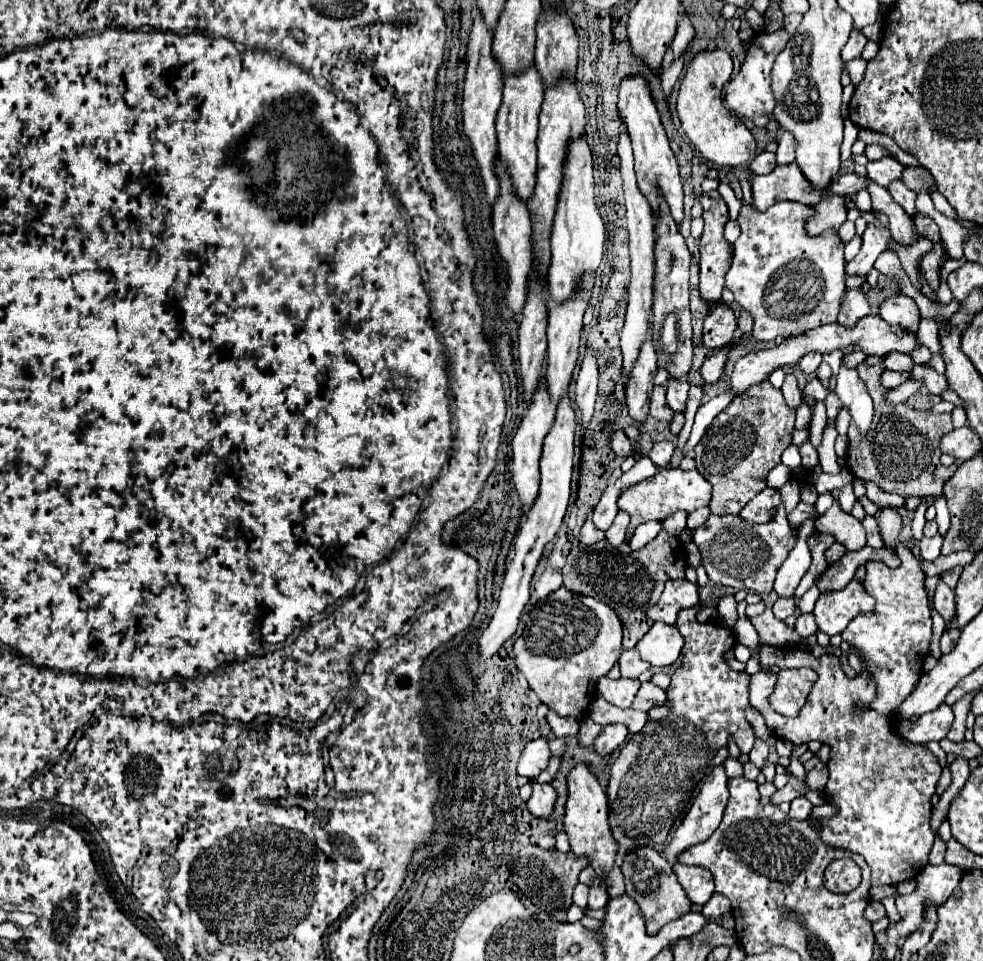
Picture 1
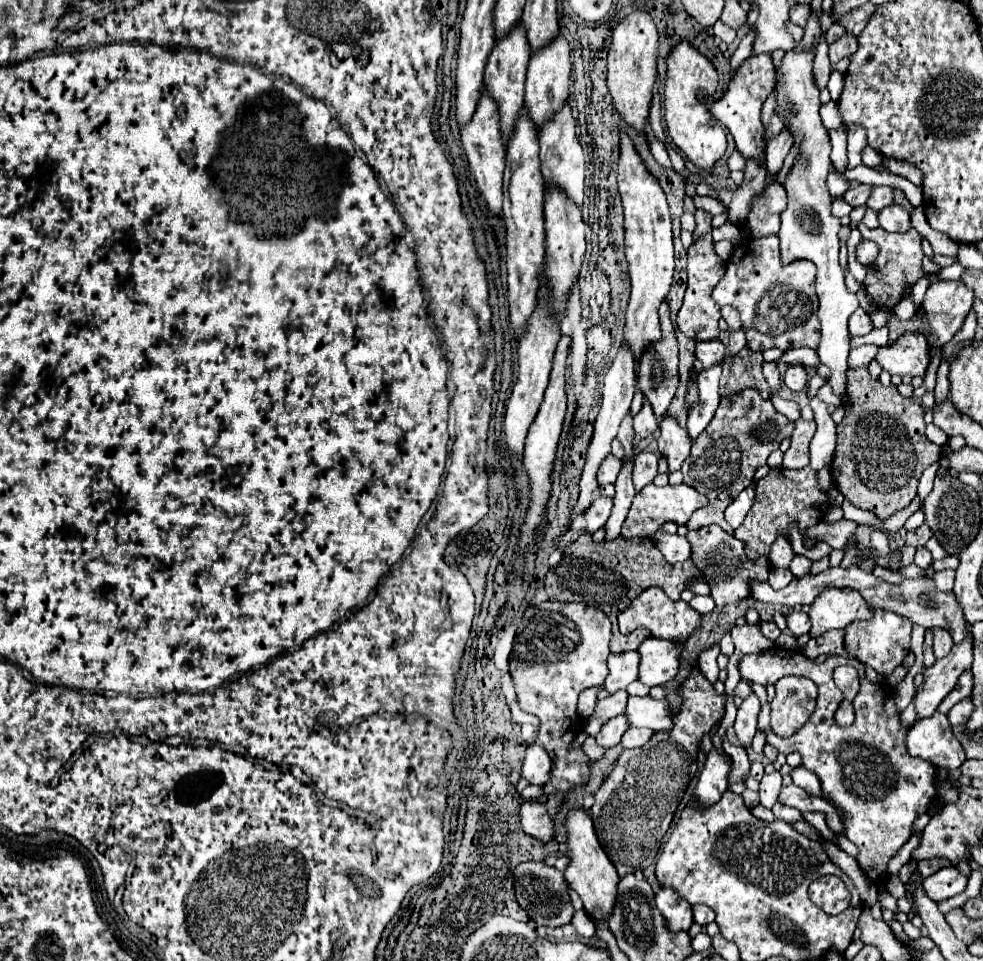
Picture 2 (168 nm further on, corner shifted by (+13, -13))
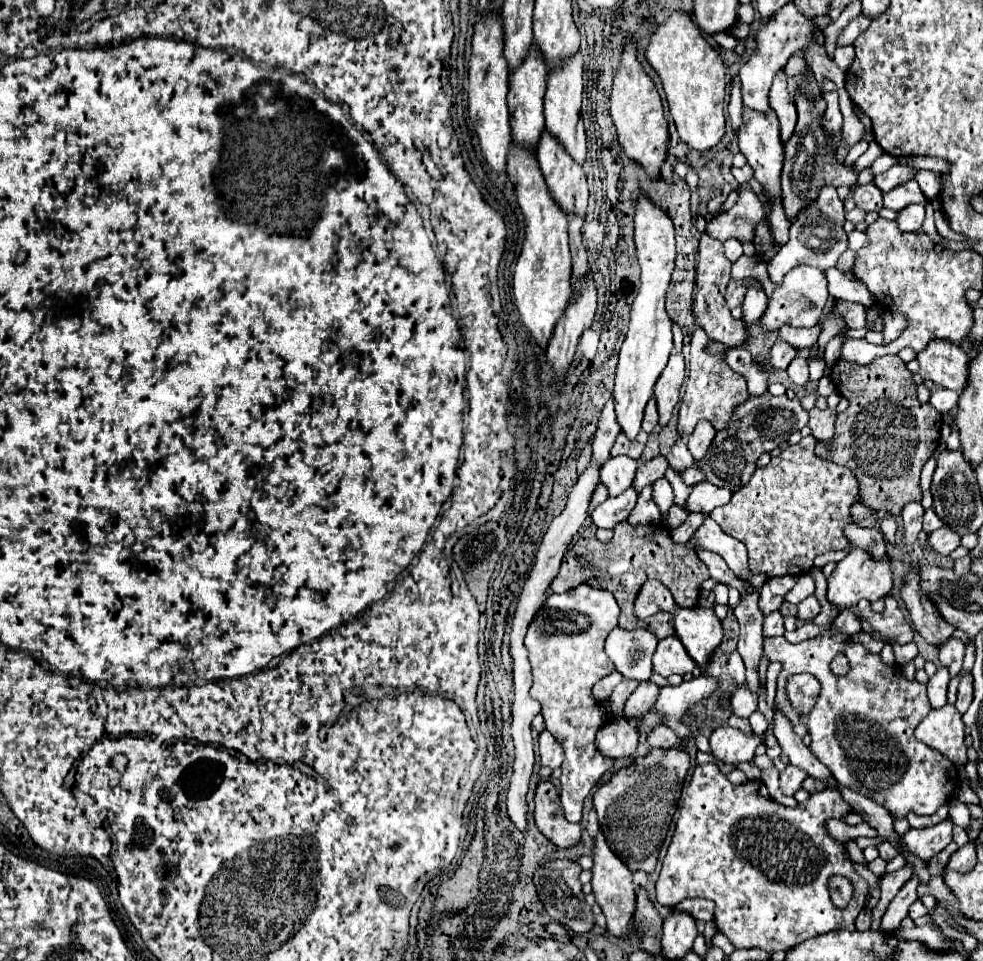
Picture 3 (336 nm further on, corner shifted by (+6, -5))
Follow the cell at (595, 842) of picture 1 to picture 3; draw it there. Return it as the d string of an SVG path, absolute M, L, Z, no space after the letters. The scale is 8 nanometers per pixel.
M599 833L595 837L595 849L593 849L593 895L597 905L601 907L603 915L607 917L607 931L611 935L625 935L627 925L633 917L635 911L635 883L631 877L631 871L627 869L627 865L607 847L603 833Z

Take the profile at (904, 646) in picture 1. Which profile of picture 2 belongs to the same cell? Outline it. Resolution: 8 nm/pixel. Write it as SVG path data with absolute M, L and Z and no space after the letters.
M874 611L874 617L868 621L852 621L846 629L844 647L848 653L854 653L864 665L874 667L880 675L888 677L898 665L902 665L904 657L910 651L910 631L912 621L896 615L892 611Z

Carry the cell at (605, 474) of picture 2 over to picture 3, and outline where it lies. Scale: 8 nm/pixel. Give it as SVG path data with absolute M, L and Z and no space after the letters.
M625 455L611 457L603 467L601 467L601 483L609 489L609 495L619 495L627 487L631 487L633 477L637 471L637 461L629 459Z

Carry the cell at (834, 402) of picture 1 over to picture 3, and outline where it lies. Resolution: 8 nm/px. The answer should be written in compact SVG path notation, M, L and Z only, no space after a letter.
M813 407L809 411L809 427L811 427L811 433L817 441L823 441L823 439L829 439L833 437L833 423L835 423L835 411L833 409L817 409Z

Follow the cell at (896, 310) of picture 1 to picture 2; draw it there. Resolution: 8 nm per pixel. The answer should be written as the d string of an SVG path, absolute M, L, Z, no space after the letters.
M858 307L858 309L850 315L850 319L848 319L848 327L850 327L850 335L852 335L852 337L868 335L870 329L872 329L868 313L866 313L862 307Z

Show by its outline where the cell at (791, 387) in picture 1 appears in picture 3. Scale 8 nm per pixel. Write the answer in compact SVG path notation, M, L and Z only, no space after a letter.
M777 339L773 349L771 349L771 357L769 357L769 363L773 369L785 369L793 359L795 359L795 349L791 345L787 345L785 341Z

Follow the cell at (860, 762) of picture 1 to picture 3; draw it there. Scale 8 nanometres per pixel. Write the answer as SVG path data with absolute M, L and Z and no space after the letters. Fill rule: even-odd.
M823 631L821 635L807 639L803 643L789 643L785 637L769 637L765 639L765 657L769 663L781 663L783 669L777 677L777 697L775 703L781 708L790 722L795 726L800 723L807 725L807 731L811 735L811 753L829 767L829 771L835 775L835 779L869 797L875 799L875 803L887 807L887 811L893 815L893 819L905 819L909 813L915 815L931 815L935 813L947 799L951 799L953 789L959 781L957 767L939 751L929 749L927 745L919 743L913 735L913 729L919 725L919 721L931 711L925 685L917 681L907 681L905 675L891 665L881 663L879 655L869 653L863 645L849 645L847 635L841 635L837 631ZM843 651L849 659L849 673L843 677L837 677L831 671L833 657ZM793 673L813 673L821 681L821 695L817 699L817 705L813 707L811 715L799 715L790 707L785 699L785 681Z

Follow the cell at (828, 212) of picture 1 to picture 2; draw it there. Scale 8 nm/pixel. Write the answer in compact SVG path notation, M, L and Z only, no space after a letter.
M788 51L782 59L782 65L776 69L776 91L778 91L778 107L780 117L788 127L792 127L792 133L796 135L796 143L800 143L800 151L794 159L794 167L786 179L786 193L788 193L788 207L782 213L782 225L780 225L780 255L782 263L788 265L796 259L812 261L818 269L818 299L820 299L820 311L818 317L822 321L822 339L818 345L818 357L824 365L832 369L830 385L838 397L844 399L844 375L848 371L846 359L850 351L850 333L848 333L848 319L852 311L858 309L858 299L854 293L850 293L844 285L844 273L838 263L838 229L840 219L832 215L830 203L832 197L826 187L826 175L830 171L830 137L826 127L822 125L822 119L818 115L820 109L820 91L814 85L812 75L812 63L814 63L816 51Z

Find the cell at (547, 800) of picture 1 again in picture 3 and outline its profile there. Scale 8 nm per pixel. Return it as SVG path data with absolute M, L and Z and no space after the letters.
M541 781L535 791L537 829L557 847L573 847L581 839L581 827L569 823L563 815L559 793L551 781Z

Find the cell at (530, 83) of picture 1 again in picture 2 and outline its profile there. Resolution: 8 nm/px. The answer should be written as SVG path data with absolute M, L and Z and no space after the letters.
M518 23L516 27L512 27L512 31L508 31L508 35L504 35L502 39L496 39L492 55L488 57L488 63L486 63L484 85L488 87L488 93L498 103L504 141L508 141L508 137L512 135L516 115L520 113L520 109L524 105L524 79L526 79L528 55L530 55L530 43L528 43L528 37L526 37L526 29L524 29L522 23Z

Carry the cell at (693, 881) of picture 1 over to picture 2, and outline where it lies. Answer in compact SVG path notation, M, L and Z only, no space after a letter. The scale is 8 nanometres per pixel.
M660 889L656 895L656 905L672 933L688 931L692 927L692 905L684 903L684 899L680 899L674 891Z

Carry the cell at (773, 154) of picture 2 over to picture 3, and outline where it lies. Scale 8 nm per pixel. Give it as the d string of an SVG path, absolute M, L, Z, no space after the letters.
M784 70L778 71L773 80L773 87L769 91L769 105L777 113L781 123L781 141L787 143L791 139L795 125L797 125L797 111L791 95L787 93L787 81L785 81Z

